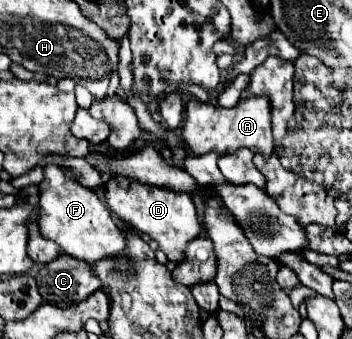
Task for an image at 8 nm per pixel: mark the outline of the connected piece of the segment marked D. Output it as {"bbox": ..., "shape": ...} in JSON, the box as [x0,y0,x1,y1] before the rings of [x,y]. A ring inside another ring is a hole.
{"bbox":[105,178,203,264],"shape":[[[113,178],[105,184],[105,200],[111,212],[121,218],[137,234],[147,234],[159,242],[159,248],[175,264],[187,258],[187,244],[201,236],[203,224],[199,222],[193,198],[189,194],[173,194],[173,190],[161,190],[157,186],[141,186],[139,182],[125,182],[125,178]]]}

